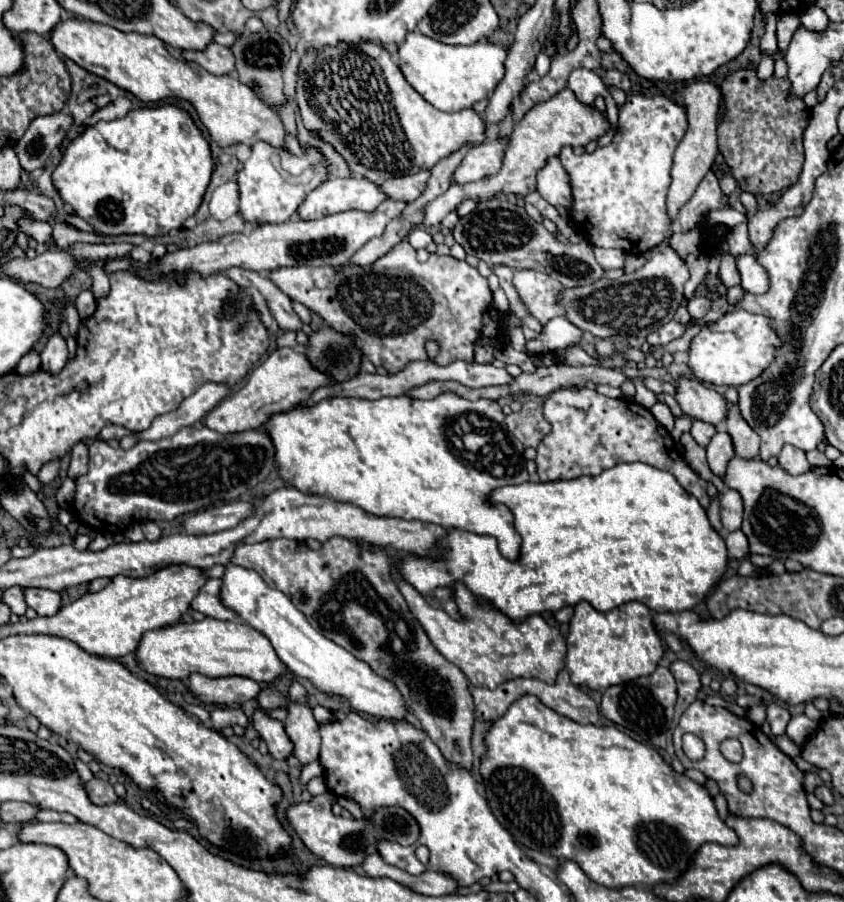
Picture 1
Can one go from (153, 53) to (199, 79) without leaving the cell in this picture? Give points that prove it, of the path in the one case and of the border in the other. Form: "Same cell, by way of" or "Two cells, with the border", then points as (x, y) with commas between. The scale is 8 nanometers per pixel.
Same cell, by way of (162, 63)

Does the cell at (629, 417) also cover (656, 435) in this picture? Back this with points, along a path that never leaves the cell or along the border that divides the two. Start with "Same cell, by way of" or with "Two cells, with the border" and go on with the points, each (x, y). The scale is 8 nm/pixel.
Same cell, by way of (648, 425)

